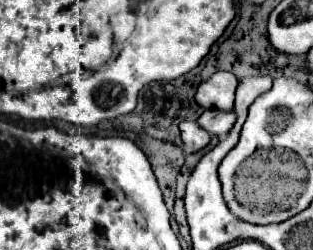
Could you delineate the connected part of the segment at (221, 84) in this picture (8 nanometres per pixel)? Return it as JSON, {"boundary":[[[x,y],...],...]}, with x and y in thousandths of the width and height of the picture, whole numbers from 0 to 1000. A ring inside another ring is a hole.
{"boundary":[[[700,284],[687,292],[668,324],[649,324],[623,372],[623,412],[642,436],[712,436],[712,444],[744,444],[744,396],[751,396],[751,356],[757,356],[757,316],[725,292]]]}

